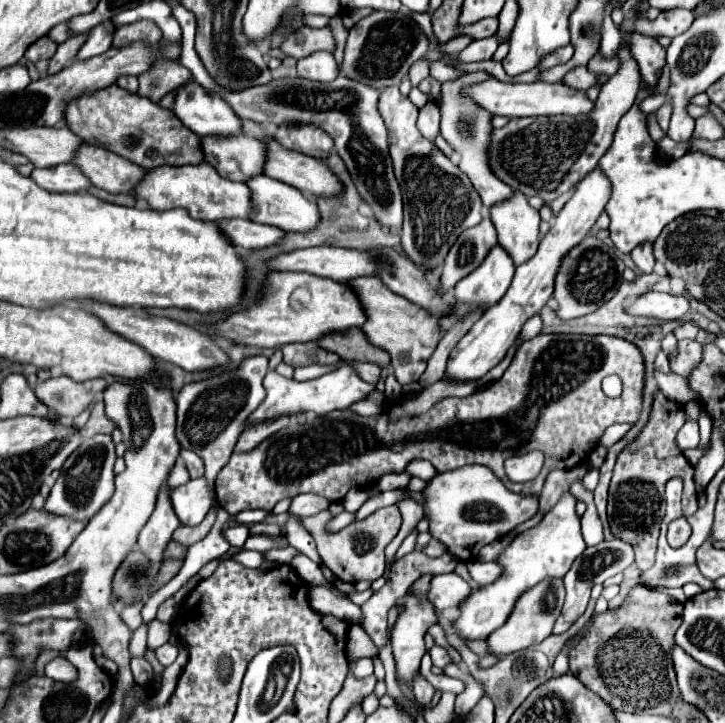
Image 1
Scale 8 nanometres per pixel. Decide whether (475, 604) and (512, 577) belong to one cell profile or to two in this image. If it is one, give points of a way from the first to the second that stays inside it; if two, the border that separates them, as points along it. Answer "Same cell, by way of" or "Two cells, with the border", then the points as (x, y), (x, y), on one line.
Same cell, by way of (496, 597)

